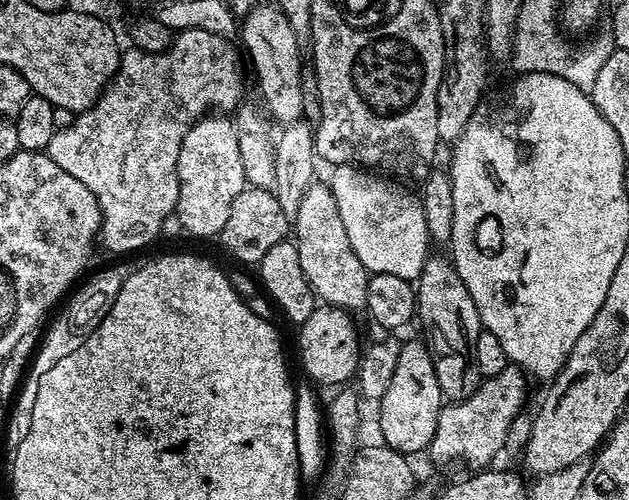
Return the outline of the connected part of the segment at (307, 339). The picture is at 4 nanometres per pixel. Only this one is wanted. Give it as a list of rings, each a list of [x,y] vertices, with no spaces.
[[[317,304],[316,309],[306,319],[306,323],[298,326],[300,333],[300,365],[304,368],[303,375],[309,382],[320,385],[340,385],[343,381],[351,382],[356,376],[356,369],[360,366],[362,340],[356,325],[352,322],[353,314],[346,309],[339,309],[333,305]]]

